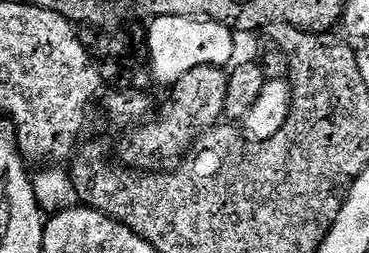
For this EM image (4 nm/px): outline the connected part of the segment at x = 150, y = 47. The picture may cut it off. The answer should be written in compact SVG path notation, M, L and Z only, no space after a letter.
M161 16L150 23L147 30L147 54L151 57L149 63L150 77L160 82L164 88L170 88L175 85L185 72L193 72L193 68L202 66L221 66L226 67L227 61L235 54L236 35L227 26L222 26L216 22L209 22L197 18L182 18L181 16Z

